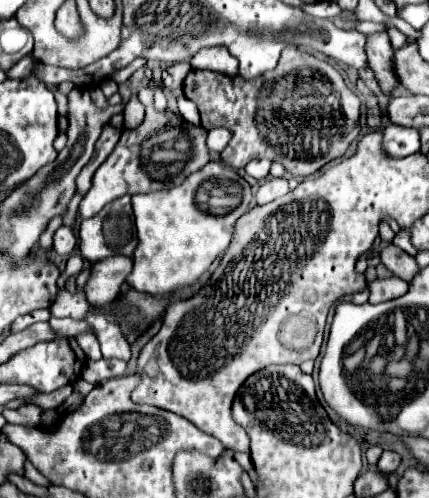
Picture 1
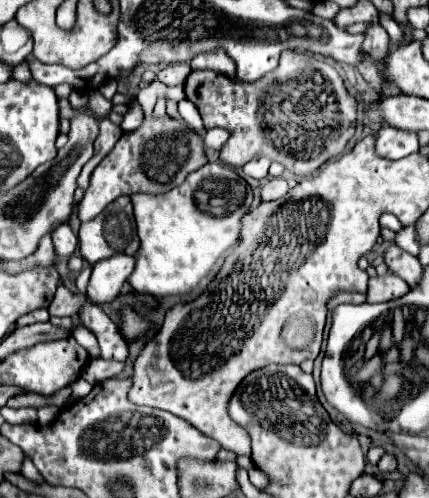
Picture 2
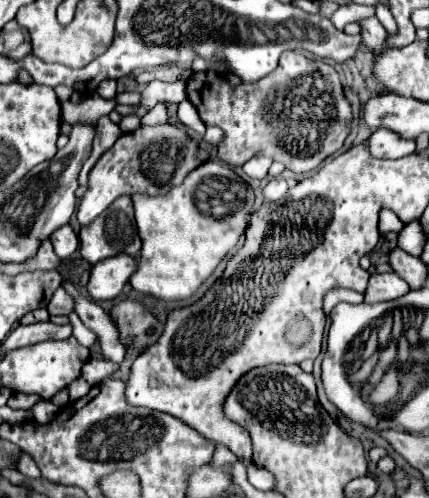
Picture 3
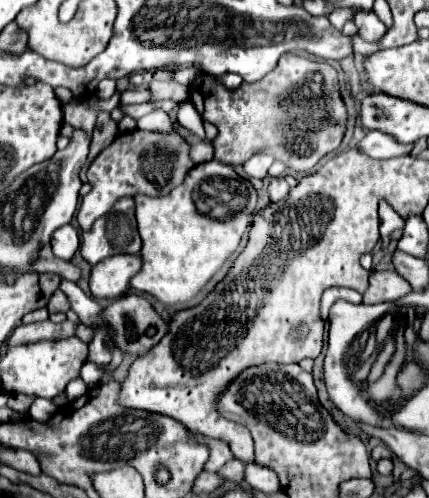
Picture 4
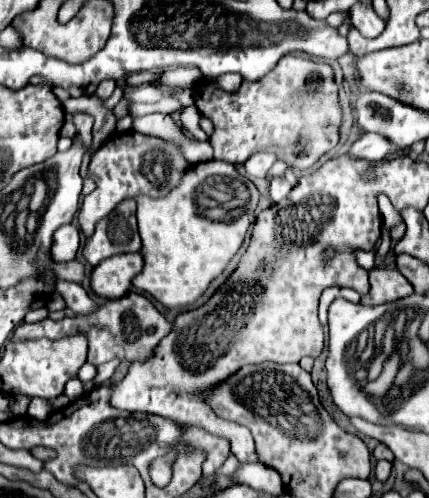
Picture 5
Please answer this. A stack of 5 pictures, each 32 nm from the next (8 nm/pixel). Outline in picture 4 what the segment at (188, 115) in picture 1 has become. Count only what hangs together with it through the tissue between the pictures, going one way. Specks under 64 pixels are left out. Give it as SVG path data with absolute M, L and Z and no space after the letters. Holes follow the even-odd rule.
M188 102L188 104L182 104L180 108L178 108L178 122L184 126L184 128L188 128L190 132L204 132L204 128L202 128L202 116L198 114L198 110Z

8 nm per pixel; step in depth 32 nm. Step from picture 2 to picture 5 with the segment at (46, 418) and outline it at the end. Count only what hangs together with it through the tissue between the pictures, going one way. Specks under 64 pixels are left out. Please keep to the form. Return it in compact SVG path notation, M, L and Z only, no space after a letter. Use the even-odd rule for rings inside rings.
M30 398L30 406L28 406L28 414L36 420L44 420L48 414L52 412L48 400L44 398Z

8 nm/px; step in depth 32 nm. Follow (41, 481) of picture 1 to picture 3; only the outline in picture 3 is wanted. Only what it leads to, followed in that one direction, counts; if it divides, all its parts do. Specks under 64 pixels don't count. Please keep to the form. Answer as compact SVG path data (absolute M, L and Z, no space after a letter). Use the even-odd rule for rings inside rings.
M20 452L18 460L16 460L16 470L20 470L24 476L32 476L32 478L40 476L40 470L36 468L34 458L30 454L26 454L26 452Z

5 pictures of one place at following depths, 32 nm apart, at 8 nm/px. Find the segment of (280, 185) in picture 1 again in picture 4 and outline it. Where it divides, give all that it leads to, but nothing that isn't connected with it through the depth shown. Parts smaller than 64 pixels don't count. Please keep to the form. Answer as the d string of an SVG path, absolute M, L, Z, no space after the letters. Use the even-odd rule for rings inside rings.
M272 178L270 184L268 184L268 192L270 192L272 202L280 202L280 200L284 200L288 196L290 186L288 186L288 182L284 178Z

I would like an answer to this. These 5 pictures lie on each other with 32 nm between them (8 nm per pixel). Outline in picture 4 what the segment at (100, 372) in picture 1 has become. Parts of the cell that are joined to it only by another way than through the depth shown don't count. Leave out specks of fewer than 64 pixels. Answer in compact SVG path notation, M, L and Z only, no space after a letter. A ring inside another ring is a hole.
M86 362L86 364L82 366L82 370L80 370L80 378L82 378L86 384L96 384L98 378L100 378L100 374L102 374L102 366L92 364L92 362Z

